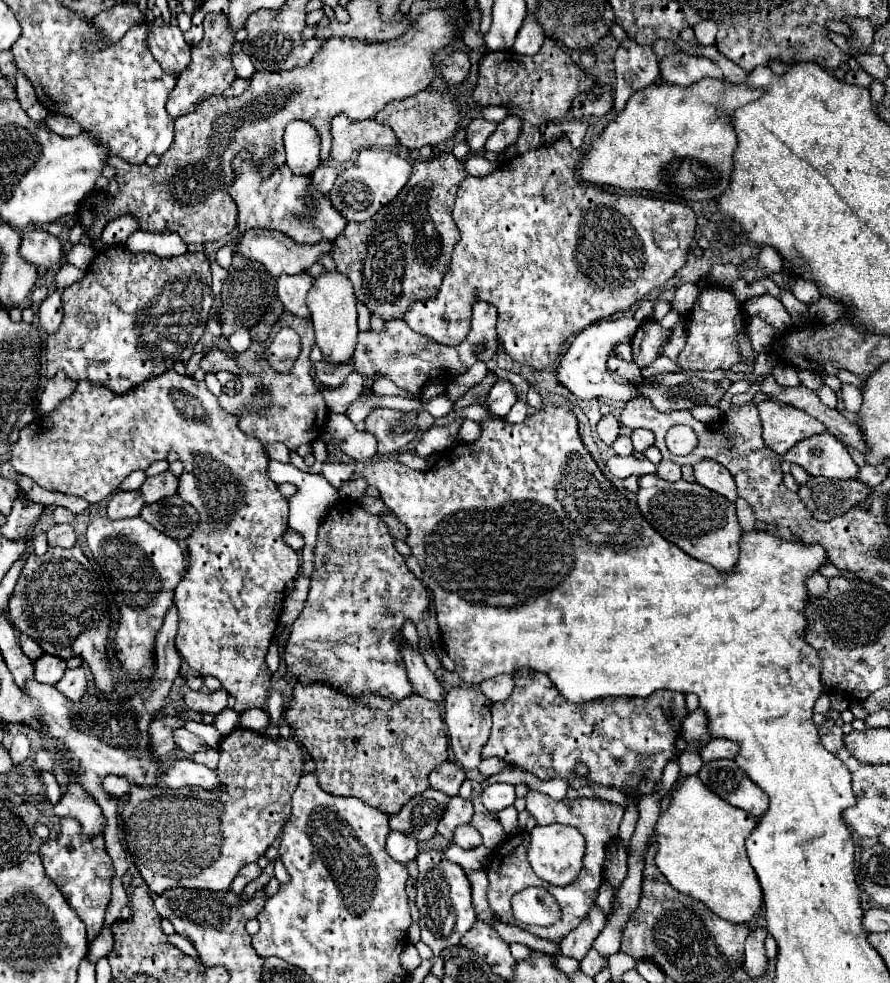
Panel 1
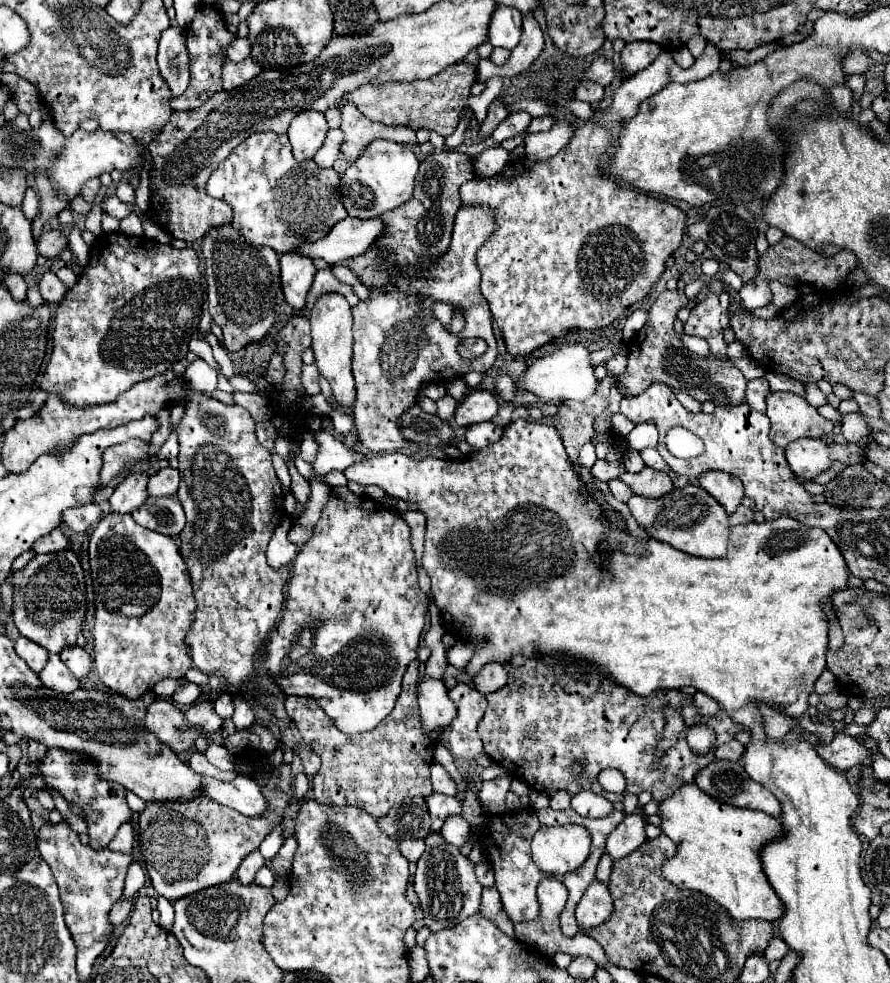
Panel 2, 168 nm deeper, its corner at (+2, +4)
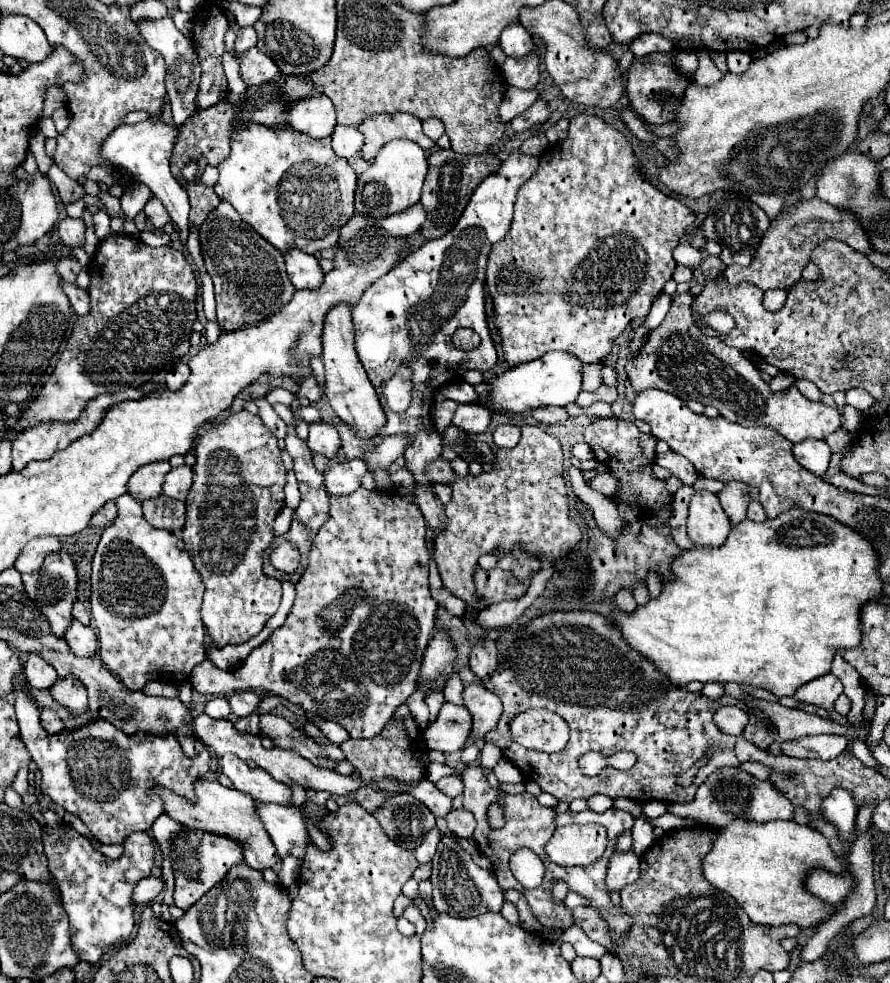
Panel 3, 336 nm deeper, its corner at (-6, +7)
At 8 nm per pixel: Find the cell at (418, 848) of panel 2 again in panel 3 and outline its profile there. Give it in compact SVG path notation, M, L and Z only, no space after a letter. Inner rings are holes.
M433 828L433 830L431 830L427 836L425 836L423 844L421 844L419 848L415 848L415 858L417 858L417 862L419 862L419 864L431 862L431 858L435 856L435 848L437 848L439 838L441 838L441 834L439 834L439 832Z

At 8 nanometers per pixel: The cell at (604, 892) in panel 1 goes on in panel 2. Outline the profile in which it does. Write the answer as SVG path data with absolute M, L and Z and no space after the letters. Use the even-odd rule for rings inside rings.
M605 853L605 855L601 857L601 861L599 861L599 867L597 867L597 879L601 879L603 883L609 881L609 875L611 875L611 863L613 863L613 859L611 859L609 853Z

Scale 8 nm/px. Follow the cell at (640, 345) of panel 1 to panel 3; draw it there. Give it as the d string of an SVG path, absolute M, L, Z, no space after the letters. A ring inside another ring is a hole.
M691 292L677 294L665 322L649 332L649 340L639 356L625 366L627 378L637 394L649 388L659 388L681 400L697 400L705 406L715 406L719 414L731 422L743 426L771 426L793 444L807 438L825 440L831 432L841 428L841 416L835 408L807 400L797 386L789 386L789 390L783 392L771 392L757 368L737 348L727 346L719 338L701 334L691 318L693 300L695 296Z

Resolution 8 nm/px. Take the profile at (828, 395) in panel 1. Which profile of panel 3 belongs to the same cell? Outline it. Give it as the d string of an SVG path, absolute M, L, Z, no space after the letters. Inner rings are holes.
M795 380L795 386L801 390L801 394L809 400L821 400L823 392L811 382L811 380Z

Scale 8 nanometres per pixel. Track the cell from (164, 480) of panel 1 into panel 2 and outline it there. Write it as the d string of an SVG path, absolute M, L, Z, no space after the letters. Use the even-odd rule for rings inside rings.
M165 467L149 477L147 491L151 497L167 497L175 495L179 487L179 471L173 467Z

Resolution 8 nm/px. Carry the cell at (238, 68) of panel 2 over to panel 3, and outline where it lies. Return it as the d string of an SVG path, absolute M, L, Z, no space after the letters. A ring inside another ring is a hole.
M251 48L245 54L237 54L235 58L241 66L241 78L247 86L263 84L279 76L279 68L275 66L275 62L257 48Z

